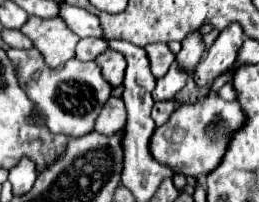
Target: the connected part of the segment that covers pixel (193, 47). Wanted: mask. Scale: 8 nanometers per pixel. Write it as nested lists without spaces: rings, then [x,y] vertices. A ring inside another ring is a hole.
[[[199,30],[187,34],[181,42],[181,52],[177,54],[177,62],[179,66],[183,66],[185,70],[191,70],[197,66],[199,58],[203,56],[205,52],[205,42],[203,42],[203,36]]]

